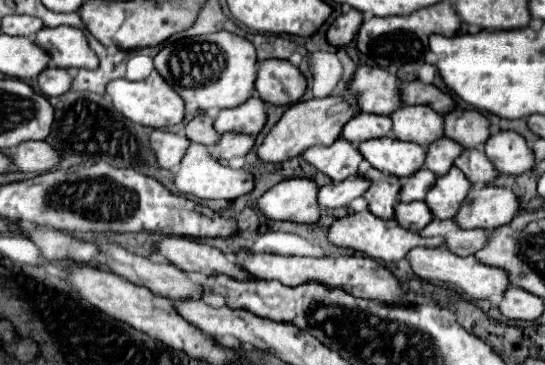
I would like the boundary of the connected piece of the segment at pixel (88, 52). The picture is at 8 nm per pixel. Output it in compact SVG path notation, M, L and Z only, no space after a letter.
M72 26L42 28L34 42L50 54L50 60L60 68L96 68L98 58L86 42L82 30Z

